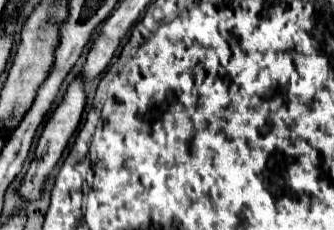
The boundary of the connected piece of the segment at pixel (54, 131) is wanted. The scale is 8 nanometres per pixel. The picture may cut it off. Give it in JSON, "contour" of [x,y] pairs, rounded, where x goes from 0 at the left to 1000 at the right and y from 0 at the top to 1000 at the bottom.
{"contour":[[[231,339],[231,348],[207,374],[207,391],[201,391],[189,443],[171,461],[171,478],[159,487],[159,504],[153,504],[153,513],[135,530],[135,548],[129,548],[129,574],[123,574],[123,600],[117,600],[117,635],[111,635],[111,661],[105,661],[105,696],[93,704],[87,748],[81,748],[81,774],[75,774],[69,809],[57,817],[63,852],[75,852],[81,870],[111,870],[111,861],[117,861],[141,765],[153,757],[153,739],[159,739],[165,713],[177,704],[177,687],[183,687],[183,670],[189,670],[189,652],[195,652],[195,635],[201,635],[213,583],[219,583],[225,557],[237,548],[249,470],[254,470],[254,391],[249,391],[249,374],[243,374],[243,348]]]}

